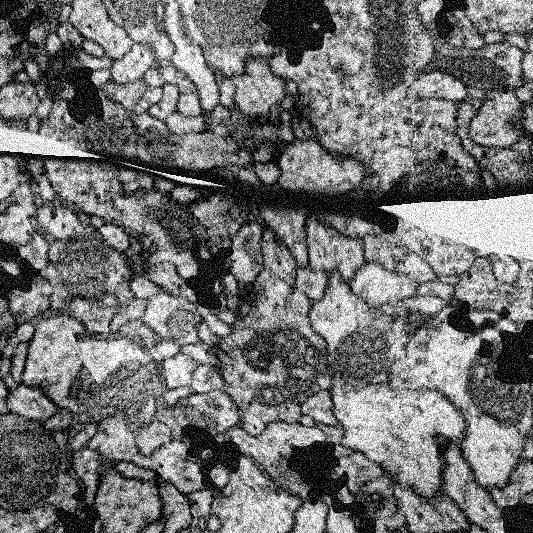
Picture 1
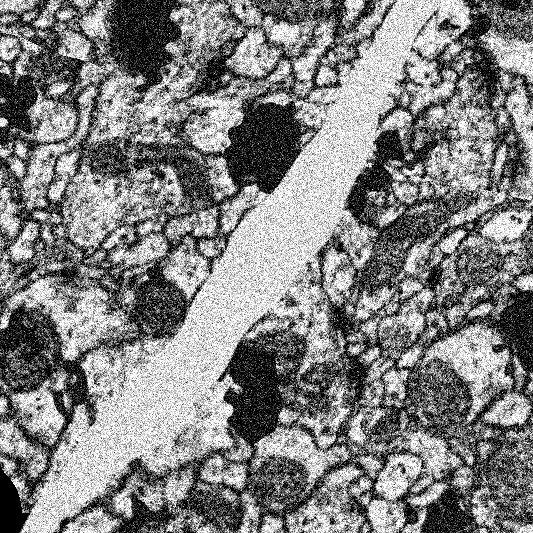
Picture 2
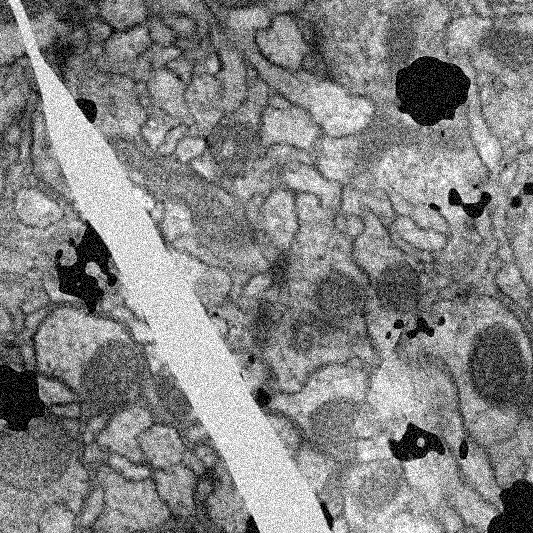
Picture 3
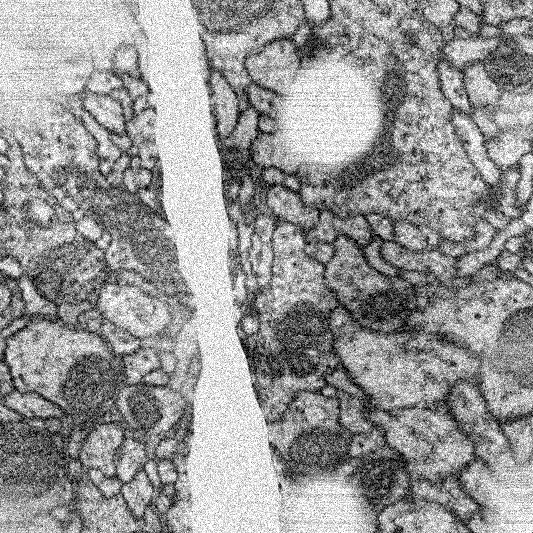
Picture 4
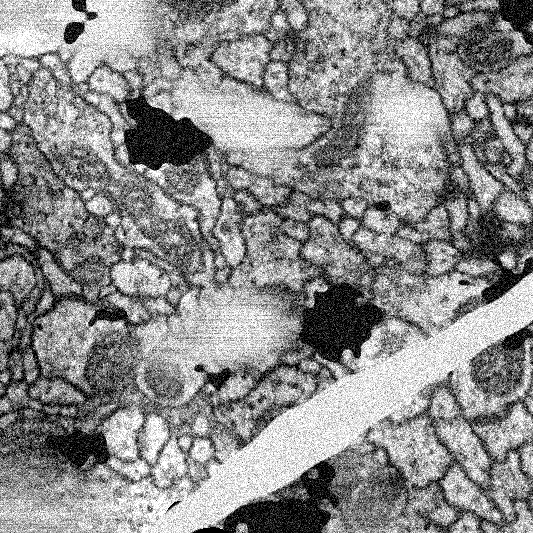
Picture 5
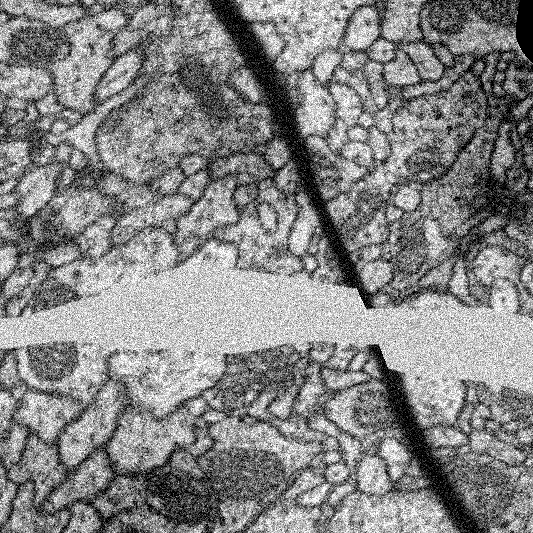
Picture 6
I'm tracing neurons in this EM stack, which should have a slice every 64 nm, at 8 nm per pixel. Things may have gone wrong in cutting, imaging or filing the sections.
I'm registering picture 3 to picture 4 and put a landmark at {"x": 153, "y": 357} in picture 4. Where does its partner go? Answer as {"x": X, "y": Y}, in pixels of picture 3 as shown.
{"x": 220, "y": 323}

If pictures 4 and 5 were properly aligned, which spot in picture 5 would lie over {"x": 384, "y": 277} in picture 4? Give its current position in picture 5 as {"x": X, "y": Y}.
{"x": 356, "y": 261}

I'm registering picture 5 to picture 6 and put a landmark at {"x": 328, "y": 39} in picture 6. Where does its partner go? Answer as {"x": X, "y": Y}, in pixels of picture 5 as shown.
{"x": 171, "y": 53}

